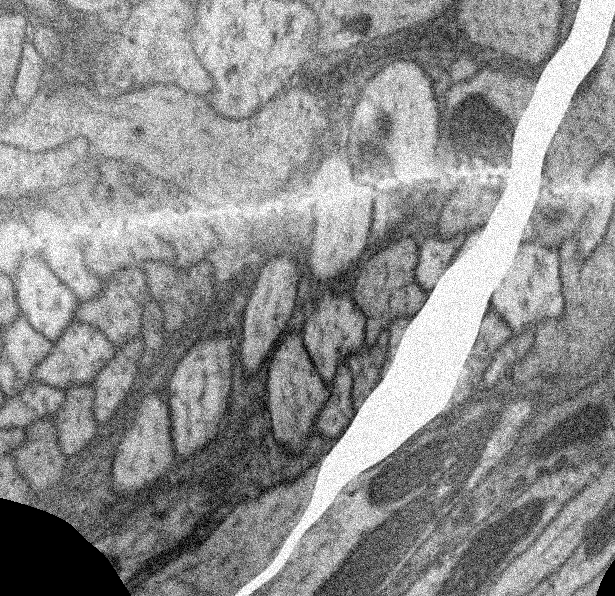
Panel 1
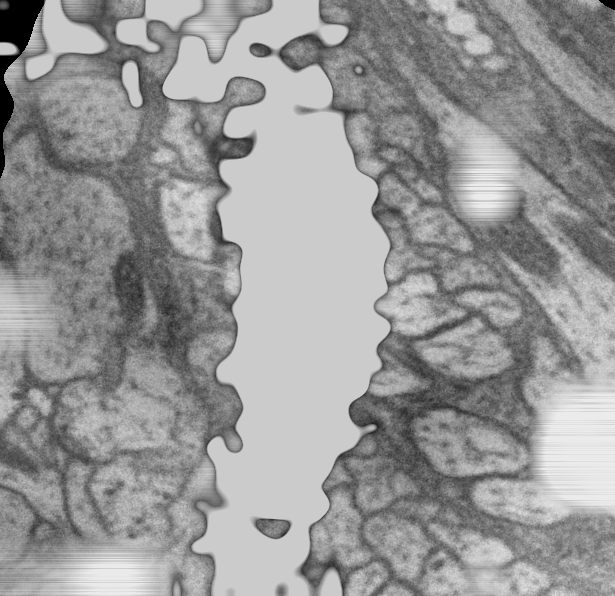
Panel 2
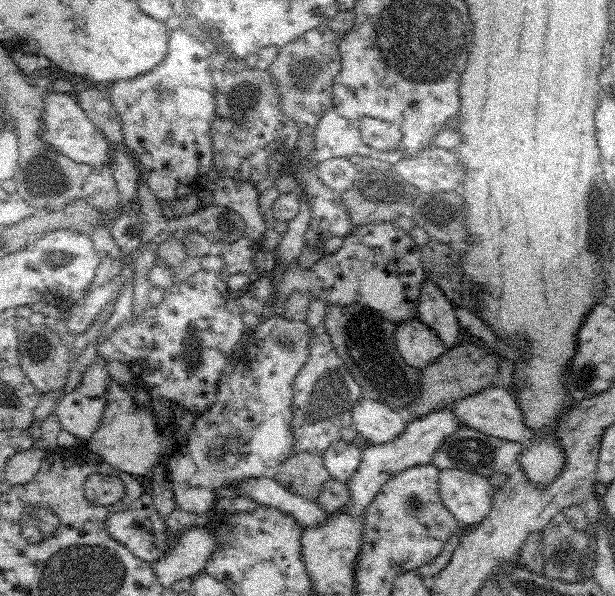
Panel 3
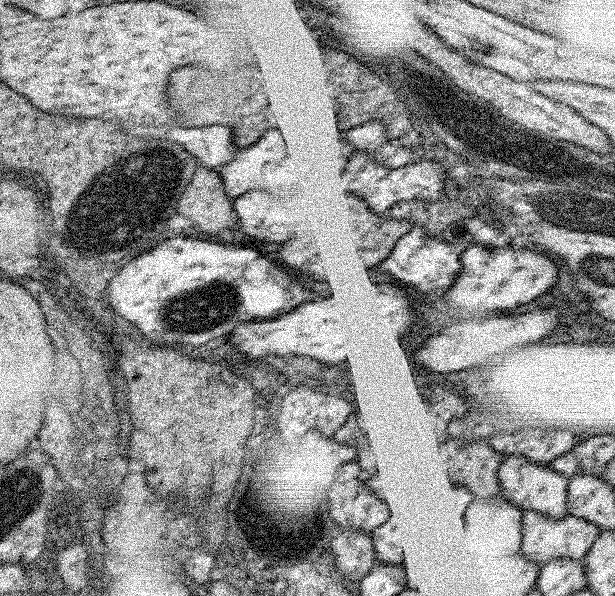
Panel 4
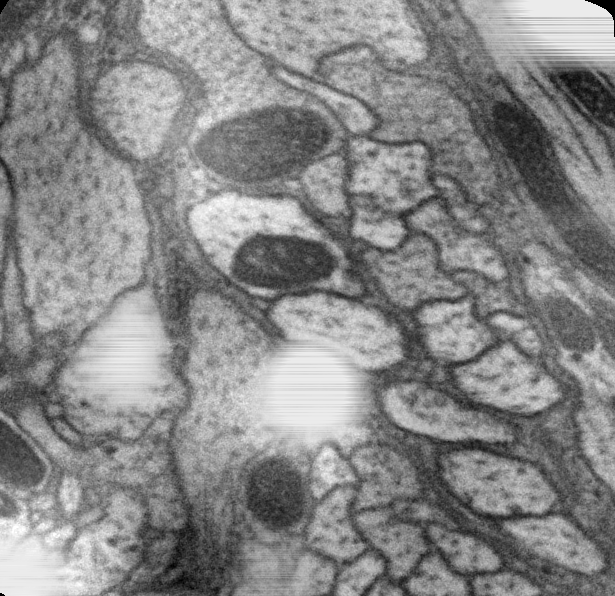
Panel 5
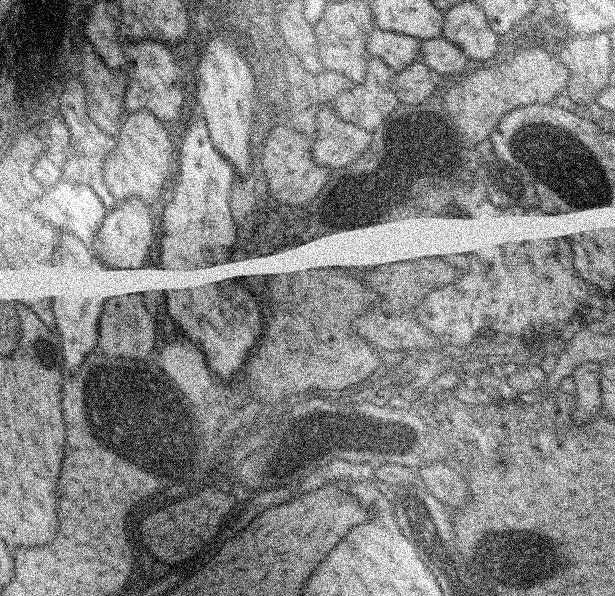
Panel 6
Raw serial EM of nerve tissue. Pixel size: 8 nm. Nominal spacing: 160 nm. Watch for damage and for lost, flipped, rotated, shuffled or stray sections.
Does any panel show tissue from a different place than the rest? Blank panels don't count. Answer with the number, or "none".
3

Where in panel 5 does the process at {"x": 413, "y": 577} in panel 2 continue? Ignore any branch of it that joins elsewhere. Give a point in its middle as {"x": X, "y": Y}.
{"x": 403, "y": 545}

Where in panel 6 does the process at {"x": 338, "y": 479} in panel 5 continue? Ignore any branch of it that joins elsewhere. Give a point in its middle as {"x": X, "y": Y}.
{"x": 339, "y": 143}

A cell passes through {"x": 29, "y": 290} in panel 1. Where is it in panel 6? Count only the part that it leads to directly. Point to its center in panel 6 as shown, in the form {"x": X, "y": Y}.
{"x": 401, "y": 6}

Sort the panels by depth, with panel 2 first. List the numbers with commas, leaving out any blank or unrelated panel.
2, 1, 5, 4, 6

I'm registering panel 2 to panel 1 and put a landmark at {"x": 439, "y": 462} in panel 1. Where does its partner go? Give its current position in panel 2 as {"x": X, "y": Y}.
{"x": 544, "y": 239}

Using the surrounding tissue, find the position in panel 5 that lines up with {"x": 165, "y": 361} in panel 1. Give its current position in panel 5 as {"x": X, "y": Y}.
{"x": 434, "y": 513}

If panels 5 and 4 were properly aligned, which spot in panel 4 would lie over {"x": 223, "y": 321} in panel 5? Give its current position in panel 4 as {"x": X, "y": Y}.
{"x": 162, "y": 388}

